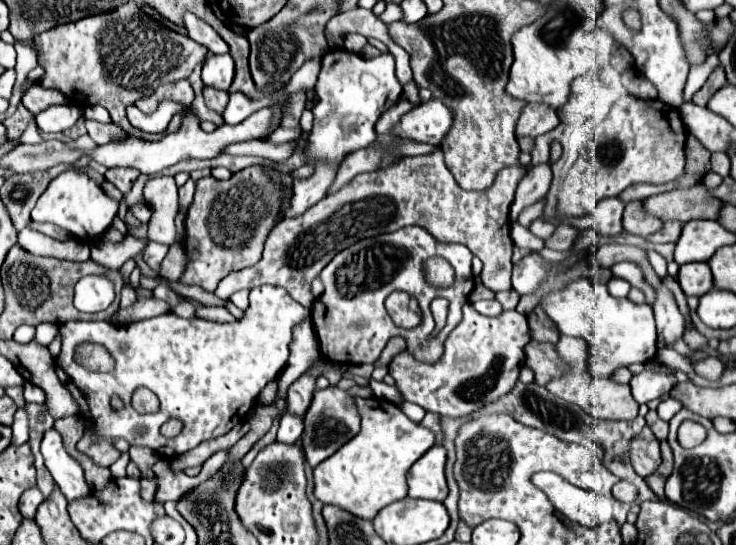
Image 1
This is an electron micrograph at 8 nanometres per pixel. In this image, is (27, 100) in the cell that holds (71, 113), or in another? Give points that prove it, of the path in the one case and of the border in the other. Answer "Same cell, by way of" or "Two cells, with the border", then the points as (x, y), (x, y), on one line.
Two cells, with the border (35, 116), (38, 113), (40, 113), (40, 111), (44, 111), (44, 109), (47, 109), (52, 105), (64, 104), (67, 102)

